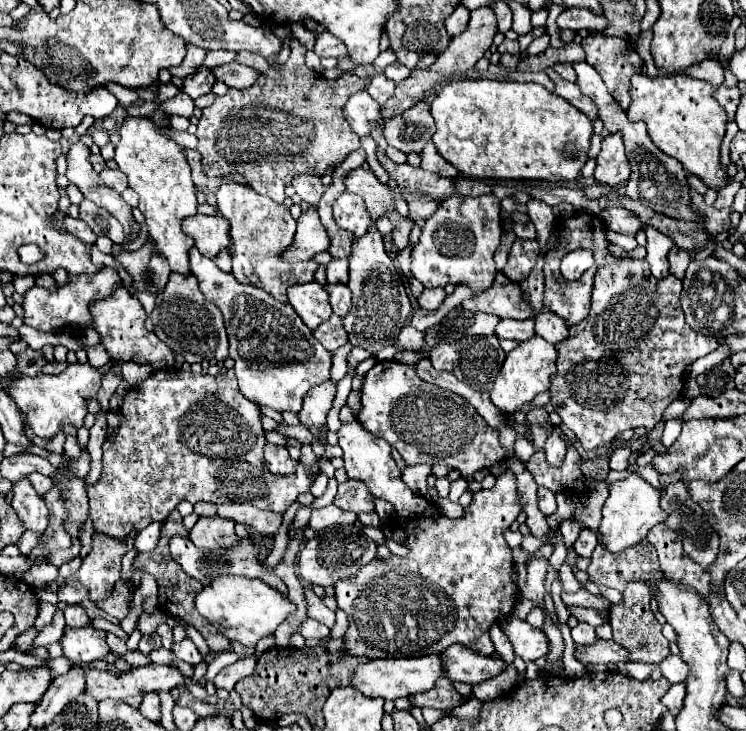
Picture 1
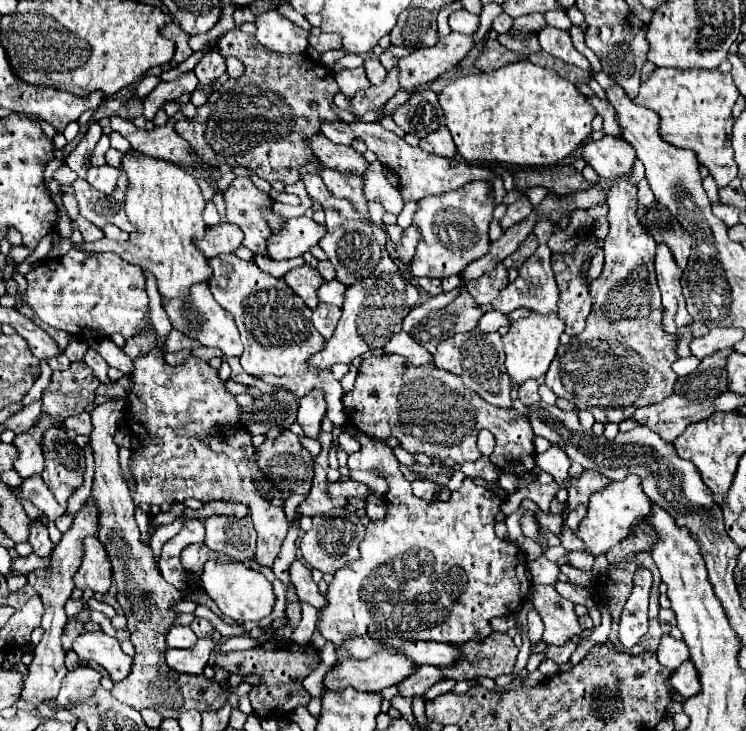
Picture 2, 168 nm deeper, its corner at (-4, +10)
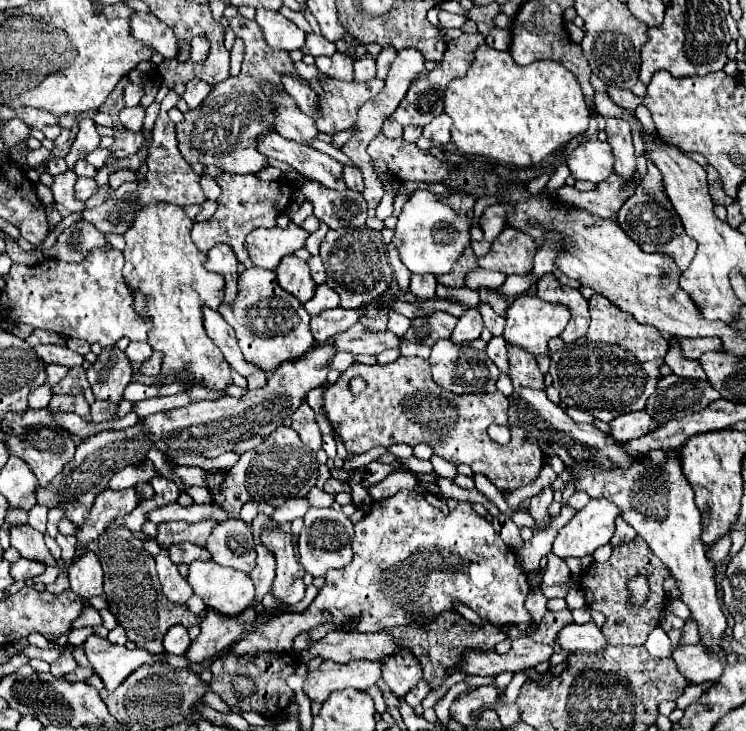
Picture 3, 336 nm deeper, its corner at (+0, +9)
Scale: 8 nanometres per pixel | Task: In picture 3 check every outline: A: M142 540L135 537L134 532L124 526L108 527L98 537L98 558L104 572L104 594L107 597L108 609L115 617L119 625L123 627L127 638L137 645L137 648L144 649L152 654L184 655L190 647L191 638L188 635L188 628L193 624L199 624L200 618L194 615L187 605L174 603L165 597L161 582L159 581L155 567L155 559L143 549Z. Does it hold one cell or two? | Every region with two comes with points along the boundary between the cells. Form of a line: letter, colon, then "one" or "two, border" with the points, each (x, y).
A: two, border (186, 627), (175, 623), (166, 631), (162, 639), (165, 651)

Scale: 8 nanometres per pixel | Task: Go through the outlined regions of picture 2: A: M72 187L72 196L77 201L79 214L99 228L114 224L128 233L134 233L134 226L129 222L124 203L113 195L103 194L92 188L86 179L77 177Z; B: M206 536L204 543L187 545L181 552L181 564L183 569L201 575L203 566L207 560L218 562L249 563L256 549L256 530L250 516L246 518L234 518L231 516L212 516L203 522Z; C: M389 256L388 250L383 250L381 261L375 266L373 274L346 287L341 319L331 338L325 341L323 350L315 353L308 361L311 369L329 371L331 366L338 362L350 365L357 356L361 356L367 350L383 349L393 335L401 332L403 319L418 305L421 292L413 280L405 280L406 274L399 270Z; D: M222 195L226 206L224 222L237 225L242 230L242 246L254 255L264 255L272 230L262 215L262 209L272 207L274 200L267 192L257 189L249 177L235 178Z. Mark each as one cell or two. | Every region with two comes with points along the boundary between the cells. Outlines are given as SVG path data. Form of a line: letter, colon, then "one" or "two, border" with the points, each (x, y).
A: one
B: two, border (204, 542), (208, 548), (228, 555), (233, 561)
C: one
D: one

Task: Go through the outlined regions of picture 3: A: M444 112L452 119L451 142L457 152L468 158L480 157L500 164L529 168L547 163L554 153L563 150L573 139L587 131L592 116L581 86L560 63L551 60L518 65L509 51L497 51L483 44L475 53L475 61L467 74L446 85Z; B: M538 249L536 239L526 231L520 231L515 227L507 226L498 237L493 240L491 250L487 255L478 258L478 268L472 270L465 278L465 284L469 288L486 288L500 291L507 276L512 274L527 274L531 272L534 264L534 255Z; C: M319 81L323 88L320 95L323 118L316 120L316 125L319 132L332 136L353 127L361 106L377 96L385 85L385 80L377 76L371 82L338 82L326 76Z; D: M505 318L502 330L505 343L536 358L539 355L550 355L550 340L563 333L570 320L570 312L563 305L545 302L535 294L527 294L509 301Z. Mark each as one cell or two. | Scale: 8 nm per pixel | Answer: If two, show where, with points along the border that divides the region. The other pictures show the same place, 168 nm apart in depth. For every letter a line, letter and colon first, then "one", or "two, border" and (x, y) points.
A: one
B: two, border (478, 268), (497, 269), (508, 275)
C: one
D: one

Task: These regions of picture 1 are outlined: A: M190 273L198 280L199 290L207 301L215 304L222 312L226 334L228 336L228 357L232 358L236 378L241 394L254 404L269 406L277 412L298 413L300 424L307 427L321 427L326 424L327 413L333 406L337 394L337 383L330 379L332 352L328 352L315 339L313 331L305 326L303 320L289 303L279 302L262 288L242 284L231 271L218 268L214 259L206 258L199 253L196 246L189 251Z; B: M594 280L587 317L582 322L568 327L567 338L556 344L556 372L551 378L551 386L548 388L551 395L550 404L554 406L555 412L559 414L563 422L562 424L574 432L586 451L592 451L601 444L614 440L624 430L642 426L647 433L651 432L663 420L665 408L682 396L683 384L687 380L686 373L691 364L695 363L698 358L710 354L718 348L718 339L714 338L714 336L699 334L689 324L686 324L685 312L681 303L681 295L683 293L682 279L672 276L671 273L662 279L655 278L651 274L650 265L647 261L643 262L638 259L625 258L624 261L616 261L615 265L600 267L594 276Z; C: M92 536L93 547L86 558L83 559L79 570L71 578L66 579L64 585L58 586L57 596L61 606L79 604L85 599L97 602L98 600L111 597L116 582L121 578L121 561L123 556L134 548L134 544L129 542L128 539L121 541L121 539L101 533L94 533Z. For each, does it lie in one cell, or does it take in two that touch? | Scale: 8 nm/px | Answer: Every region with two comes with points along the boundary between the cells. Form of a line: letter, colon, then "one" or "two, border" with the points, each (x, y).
A: two, border (329, 379), (317, 383), (303, 396), (301, 409), (297, 412)
B: one
C: one

